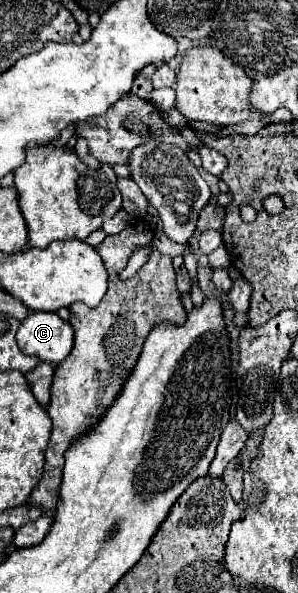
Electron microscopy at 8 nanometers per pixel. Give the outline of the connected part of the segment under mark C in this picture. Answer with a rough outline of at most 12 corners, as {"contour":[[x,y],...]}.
{"contour":[[30,313],[18,347],[60,363],[74,329],[56,313]]}

